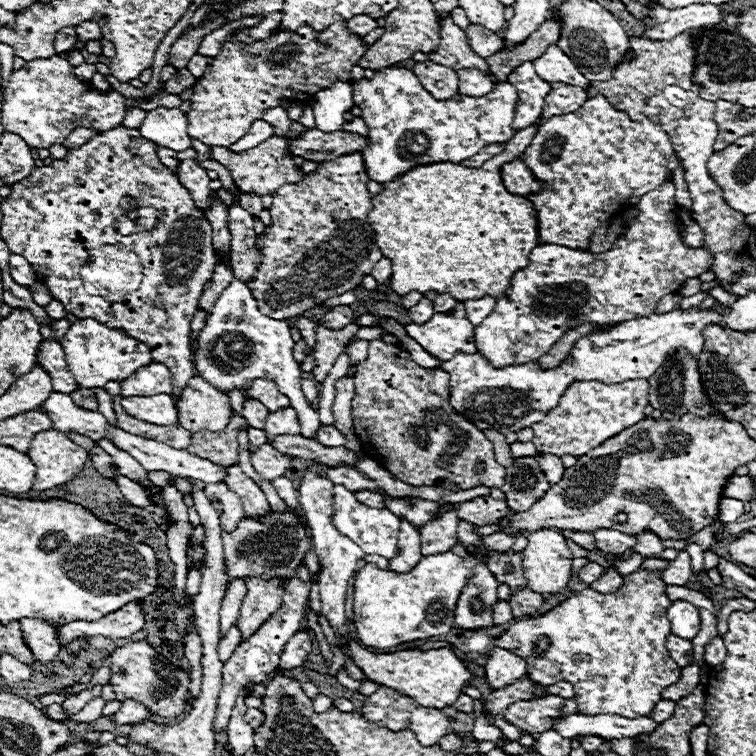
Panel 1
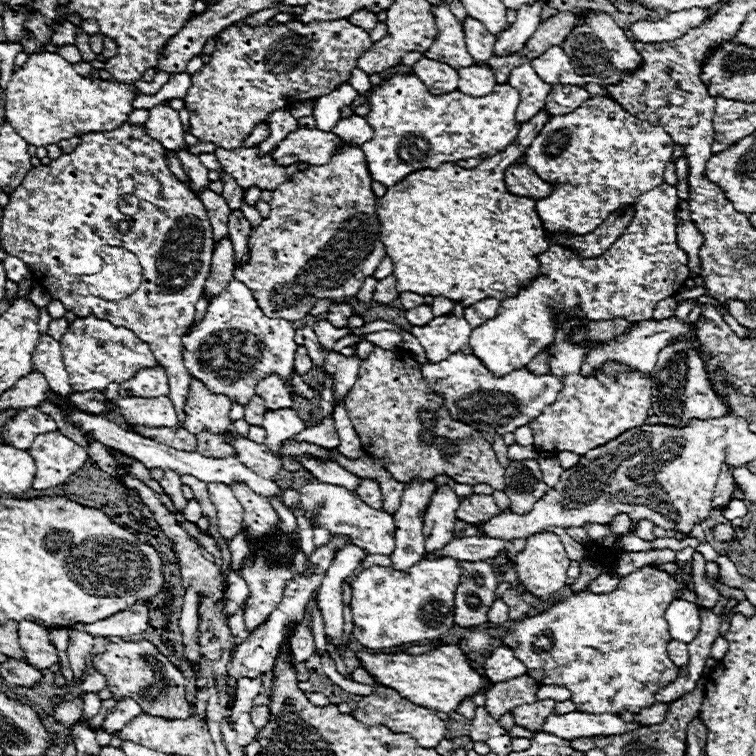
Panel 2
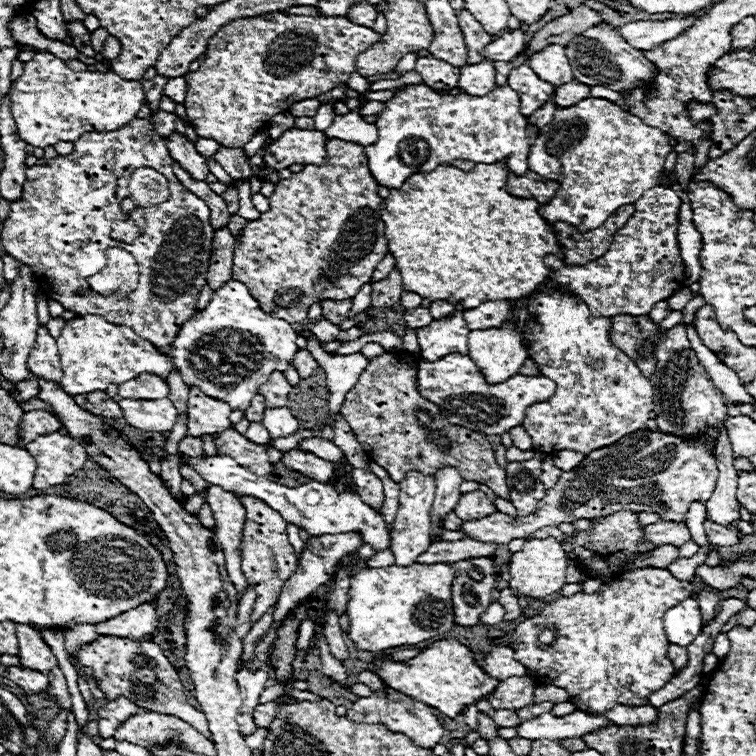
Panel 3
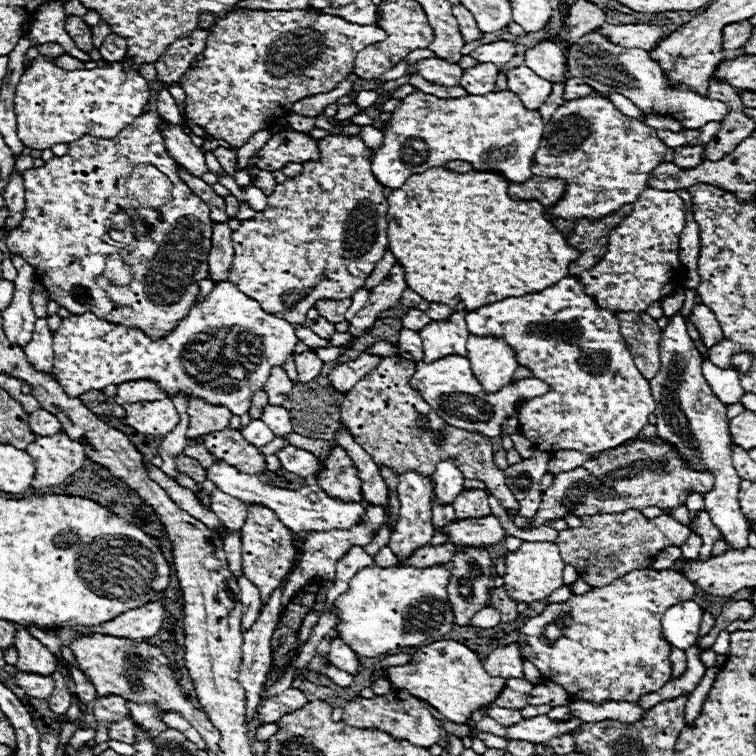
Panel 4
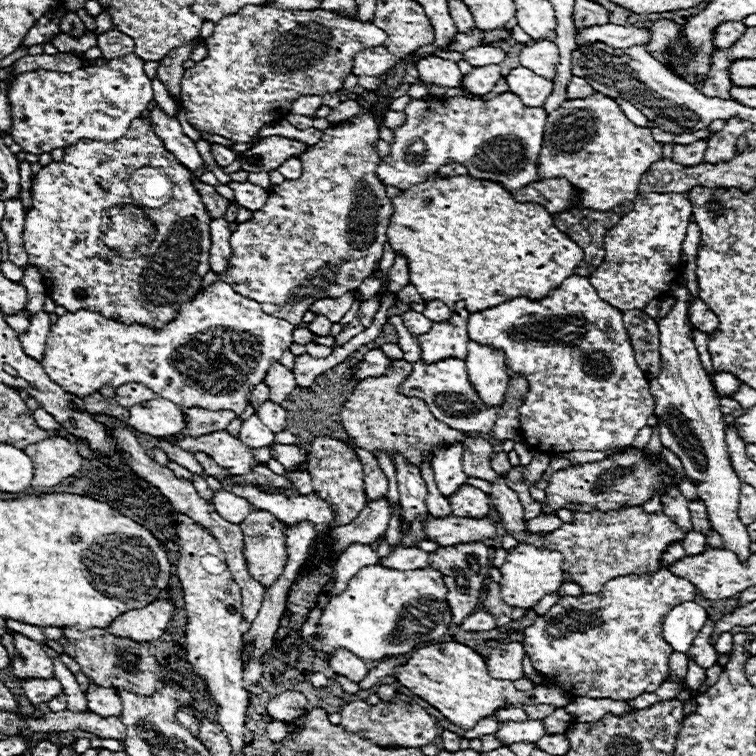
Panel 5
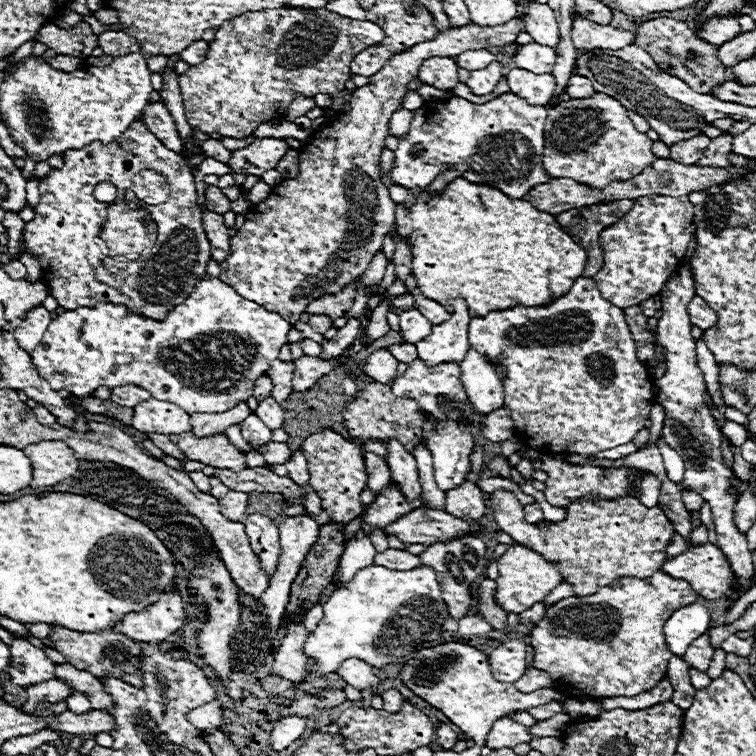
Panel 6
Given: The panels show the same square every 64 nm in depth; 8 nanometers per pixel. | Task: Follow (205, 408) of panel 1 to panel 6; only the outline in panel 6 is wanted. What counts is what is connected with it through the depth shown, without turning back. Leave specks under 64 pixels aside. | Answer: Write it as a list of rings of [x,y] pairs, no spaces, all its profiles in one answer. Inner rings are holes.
[[[242,402],[238,408],[232,408],[226,412],[216,412],[216,414],[194,412],[194,414],[190,414],[192,434],[202,438],[202,436],[212,436],[214,432],[224,432],[230,424],[240,424],[248,414],[250,412],[248,412],[246,402]]]

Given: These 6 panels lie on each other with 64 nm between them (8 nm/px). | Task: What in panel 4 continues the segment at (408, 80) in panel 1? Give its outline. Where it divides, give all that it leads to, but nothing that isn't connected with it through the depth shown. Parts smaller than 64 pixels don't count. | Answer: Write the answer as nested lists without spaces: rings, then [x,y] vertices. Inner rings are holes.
[[[422,90],[408,94],[396,110],[390,112],[390,120],[384,122],[382,146],[372,150],[372,172],[384,187],[402,188],[412,174],[422,174],[430,168],[446,166],[452,160],[466,160],[474,170],[496,170],[504,174],[508,182],[522,182],[532,176],[530,160],[538,150],[544,132],[544,122],[538,112],[522,108],[518,94],[510,90],[490,92],[486,96],[460,96],[460,98],[436,98]]]

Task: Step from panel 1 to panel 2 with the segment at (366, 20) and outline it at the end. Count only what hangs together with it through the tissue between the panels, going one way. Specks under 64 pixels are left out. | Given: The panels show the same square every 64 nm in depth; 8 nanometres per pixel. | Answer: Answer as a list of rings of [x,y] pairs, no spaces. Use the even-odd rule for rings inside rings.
[[[366,10],[354,12],[354,16],[350,16],[348,20],[350,20],[350,24],[356,24],[358,28],[362,28],[366,32],[370,32],[378,24],[378,18],[372,12],[366,12]]]

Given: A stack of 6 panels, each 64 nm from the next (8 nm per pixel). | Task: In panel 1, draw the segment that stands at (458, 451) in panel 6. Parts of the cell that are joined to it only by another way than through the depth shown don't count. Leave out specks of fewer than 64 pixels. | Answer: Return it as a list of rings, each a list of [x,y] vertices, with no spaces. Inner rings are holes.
[[[456,510],[442,512],[440,518],[432,520],[430,524],[420,528],[420,542],[422,542],[422,556],[432,556],[438,552],[448,552],[458,542],[458,516]]]

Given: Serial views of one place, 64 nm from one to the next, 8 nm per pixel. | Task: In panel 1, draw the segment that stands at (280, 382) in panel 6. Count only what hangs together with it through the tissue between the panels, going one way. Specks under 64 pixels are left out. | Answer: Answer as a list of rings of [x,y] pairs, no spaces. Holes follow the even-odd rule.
[[[254,380],[246,392],[246,398],[260,400],[270,412],[290,406],[290,400],[278,392],[278,386],[272,380]]]

